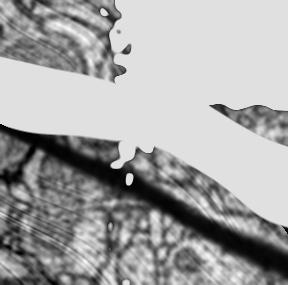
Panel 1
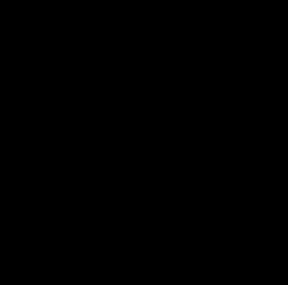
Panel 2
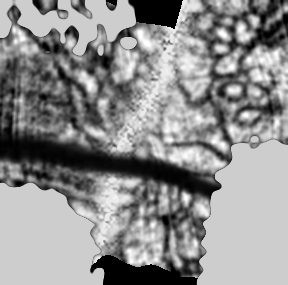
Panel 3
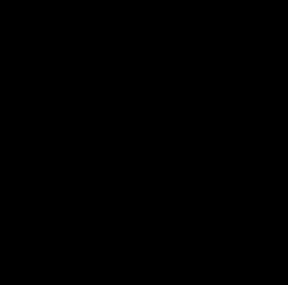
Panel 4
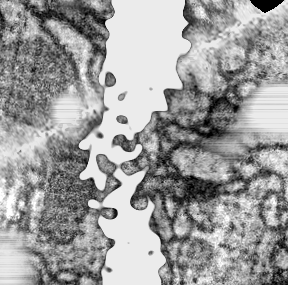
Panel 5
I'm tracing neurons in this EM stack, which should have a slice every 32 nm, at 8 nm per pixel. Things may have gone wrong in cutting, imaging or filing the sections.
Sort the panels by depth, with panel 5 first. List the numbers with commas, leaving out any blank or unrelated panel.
5, 1, 3

